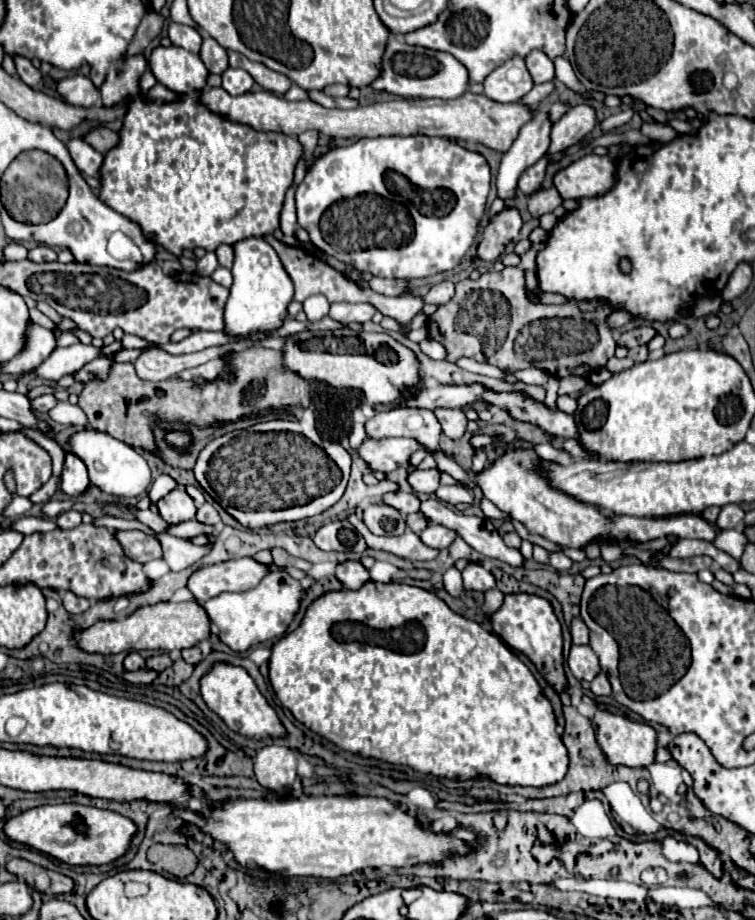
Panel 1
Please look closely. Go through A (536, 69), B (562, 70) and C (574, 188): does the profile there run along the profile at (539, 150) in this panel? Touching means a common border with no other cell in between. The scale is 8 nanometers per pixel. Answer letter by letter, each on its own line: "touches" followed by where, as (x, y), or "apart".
A: apart
B: apart
C: apart

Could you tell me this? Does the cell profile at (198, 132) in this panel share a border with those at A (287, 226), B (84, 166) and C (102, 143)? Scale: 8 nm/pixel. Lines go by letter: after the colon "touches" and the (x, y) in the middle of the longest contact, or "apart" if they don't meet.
A: touches (282, 205)
B: touches (102, 161)
C: touches (114, 145)

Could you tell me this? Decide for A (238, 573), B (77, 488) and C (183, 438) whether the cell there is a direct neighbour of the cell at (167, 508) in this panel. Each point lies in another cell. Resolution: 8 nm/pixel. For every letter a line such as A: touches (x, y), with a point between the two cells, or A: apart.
A: apart
B: apart
C: apart

